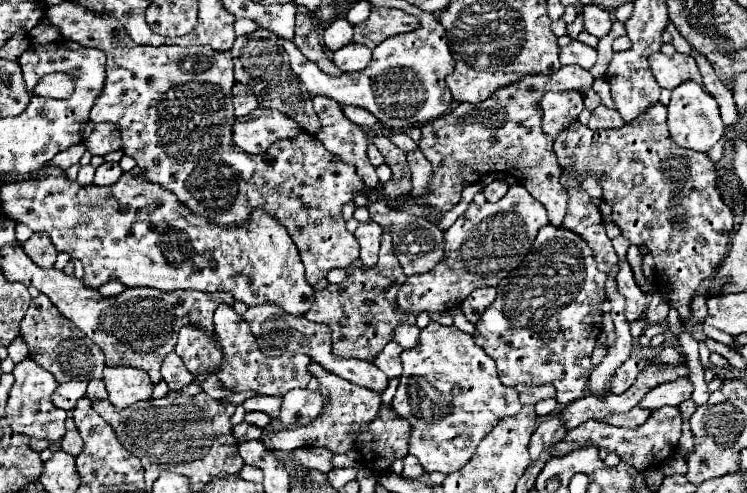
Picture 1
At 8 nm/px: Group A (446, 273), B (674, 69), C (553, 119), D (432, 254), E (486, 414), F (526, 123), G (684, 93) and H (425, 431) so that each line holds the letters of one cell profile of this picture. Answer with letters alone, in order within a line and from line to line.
A
B
C
D
E H
F
G

